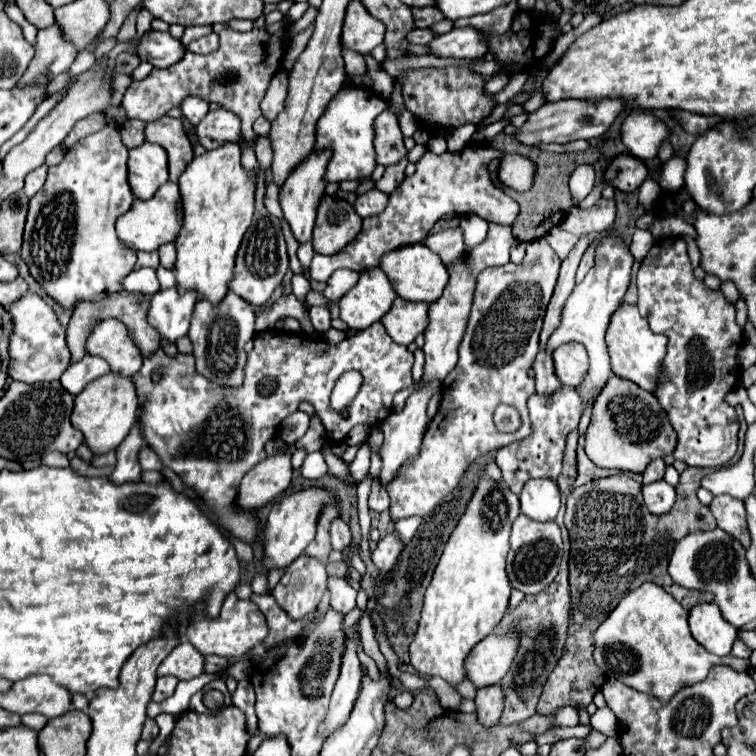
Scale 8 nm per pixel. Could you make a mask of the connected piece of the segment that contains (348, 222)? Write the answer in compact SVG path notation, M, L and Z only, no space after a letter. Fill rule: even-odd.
M324 195L316 209L314 225L314 251L324 255L334 255L342 251L358 233L362 217L356 215L354 207L338 197Z

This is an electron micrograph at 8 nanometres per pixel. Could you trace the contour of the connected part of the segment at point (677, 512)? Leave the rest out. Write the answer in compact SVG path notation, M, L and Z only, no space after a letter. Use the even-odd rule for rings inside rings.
M688 467L680 475L678 483L678 499L670 513L666 515L650 515L644 507L640 483L626 475L614 475L606 479L594 479L586 485L576 487L566 503L566 527L570 531L570 593L572 603L582 603L572 609L572 625L568 629L568 639L564 653L548 677L544 691L538 701L538 713L552 713L562 705L588 705L594 693L604 685L604 673L592 659L594 643L592 635L596 627L612 613L612 607L620 603L620 599L638 587L644 581L652 581L668 591L682 607L690 609L696 603L712 601L712 593L684 589L676 585L668 575L668 559L672 547L678 539L696 531L712 531L716 529L716 519L710 509L702 505L696 497L700 489L700 479L706 469Z

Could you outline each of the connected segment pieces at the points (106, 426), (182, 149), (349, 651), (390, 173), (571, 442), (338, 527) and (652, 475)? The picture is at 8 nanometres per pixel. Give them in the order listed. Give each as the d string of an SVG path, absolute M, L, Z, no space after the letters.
M108 373L102 379L92 381L78 397L76 397L76 409L72 411L72 425L84 433L84 441L88 447L98 455L114 451L132 425L136 423L136 411L140 407L140 397L136 393L136 385L132 377L122 377L116 373Z
M164 115L158 121L152 121L146 125L144 137L148 143L158 143L166 149L168 165L170 165L170 181L178 183L180 173L194 159L192 145L186 137L182 121Z
M348 633L346 635L346 645L344 645L344 659L342 659L342 665L340 665L340 677L336 681L332 701L330 701L330 711L328 711L326 723L324 723L326 735L330 735L336 727L340 727L348 719L348 715L354 707L354 701L358 697L360 679L362 679L358 645L360 645L360 641L354 639L352 633Z
M404 157L400 163L387 167L382 179L376 181L376 187L378 187L380 191L386 191L388 195L391 194L392 191L396 190L396 187L400 185L400 181L402 181L402 177L404 177L404 167L406 167L408 163L408 159Z
M572 431L568 435L568 443L566 443L566 451L564 451L564 467L562 467L560 477L556 479L560 491L566 491L576 479L576 441L578 441L578 433Z
M334 519L334 521L332 521L330 535L332 535L332 547L334 547L336 551L344 551L344 549L350 545L350 541L352 541L350 527L348 527L342 519Z
M656 459L652 461L646 471L642 473L644 475L644 483L654 483L654 481L660 481L664 477L664 471L666 471L666 465L662 459Z

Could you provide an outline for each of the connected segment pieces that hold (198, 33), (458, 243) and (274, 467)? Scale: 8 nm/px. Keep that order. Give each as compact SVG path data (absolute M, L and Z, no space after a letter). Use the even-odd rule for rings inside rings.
M188 27L188 29L184 31L182 43L184 43L184 45L188 45L188 43L192 43L194 39L202 37L202 35L210 35L210 31L212 31L212 27Z
M460 227L444 229L440 233L428 235L424 239L424 245L430 247L434 253L438 253L444 263L450 263L464 255L464 233Z
M288 445L280 449L274 457L266 457L248 475L244 475L238 491L238 505L242 509L260 509L276 495L286 491L292 479L292 453L294 447Z

